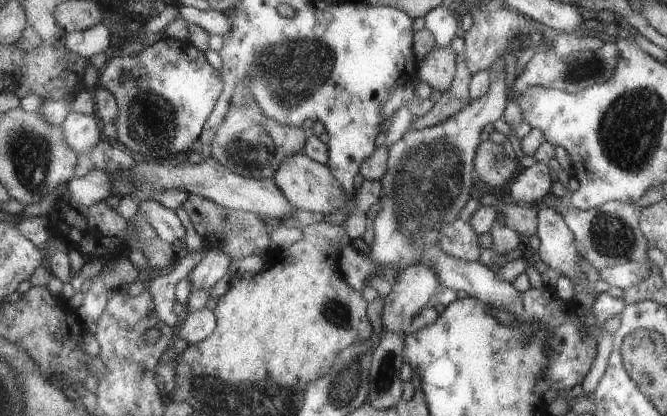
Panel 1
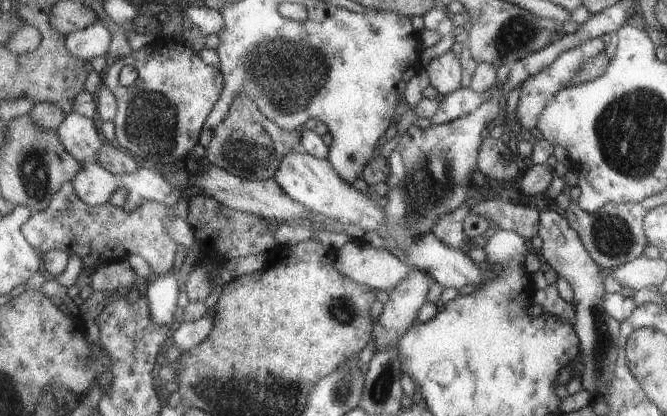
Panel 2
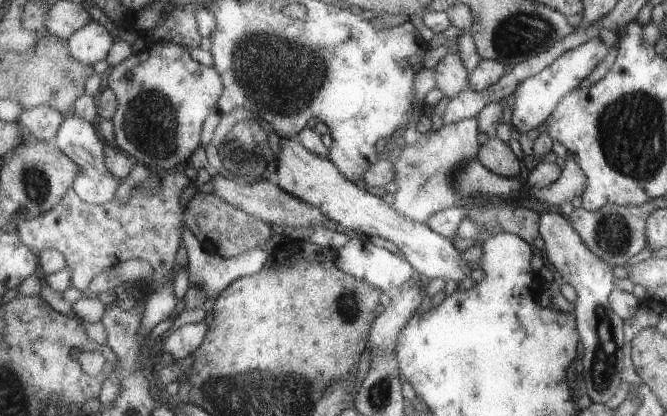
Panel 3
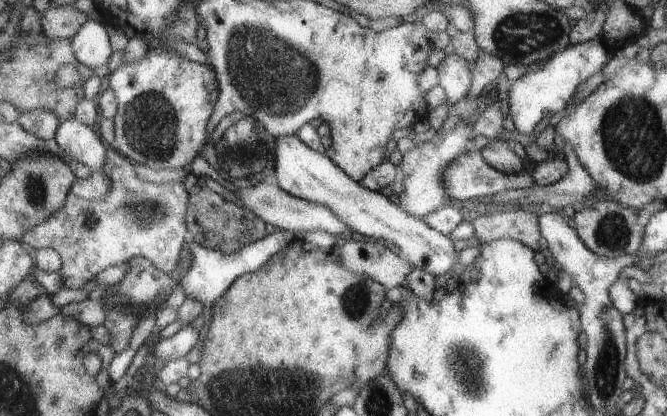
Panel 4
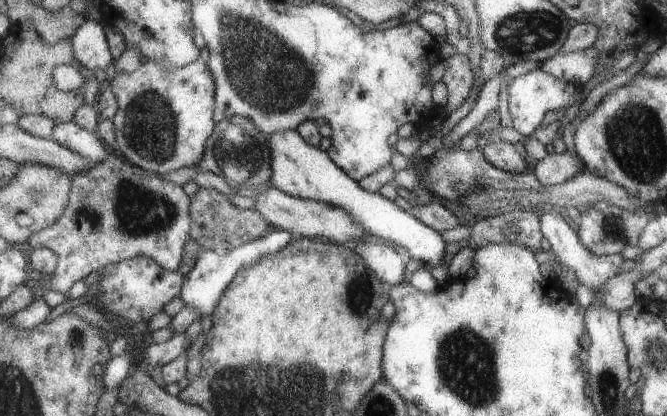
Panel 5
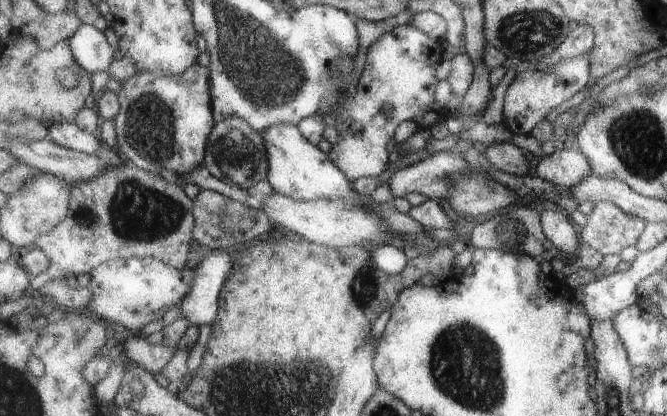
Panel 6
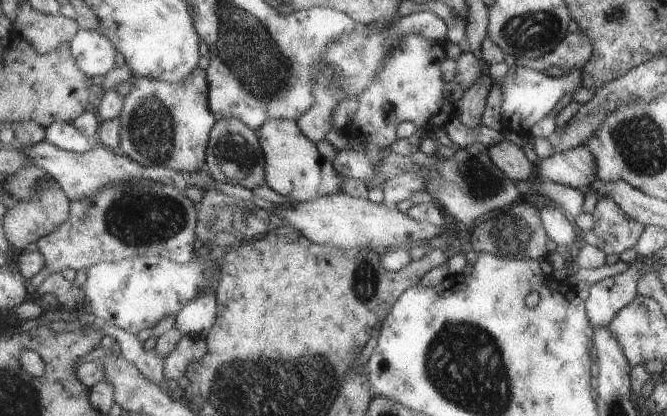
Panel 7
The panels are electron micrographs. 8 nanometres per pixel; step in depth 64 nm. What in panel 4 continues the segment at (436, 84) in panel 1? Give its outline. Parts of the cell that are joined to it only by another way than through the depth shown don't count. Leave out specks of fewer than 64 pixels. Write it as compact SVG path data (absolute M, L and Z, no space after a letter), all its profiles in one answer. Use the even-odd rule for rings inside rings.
M459 54L447 56L439 66L439 86L445 90L449 98L449 106L461 104L465 96L469 96L469 90L473 88L473 66Z

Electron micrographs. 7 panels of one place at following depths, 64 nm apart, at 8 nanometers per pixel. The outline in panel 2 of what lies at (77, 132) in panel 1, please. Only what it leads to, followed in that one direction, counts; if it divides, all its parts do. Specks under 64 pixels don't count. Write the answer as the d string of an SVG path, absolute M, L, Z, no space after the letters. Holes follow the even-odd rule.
M77 112L69 114L69 116L65 118L65 122L61 124L61 128L57 130L57 134L59 134L59 138L61 138L61 144L65 144L65 148L83 164L81 174L79 174L71 184L75 186L77 196L81 196L81 200L87 202L89 206L109 204L111 196L113 196L115 190L119 190L119 188L129 194L129 198L127 198L127 202L125 202L125 206L123 206L123 208L129 210L129 212L137 210L137 208L139 208L143 202L147 202L147 200L155 200L155 202L161 202L161 204L167 204L167 206L175 208L175 204L179 202L179 198L185 196L181 188L175 188L175 186L169 184L167 174L165 174L163 170L149 170L149 168L141 166L141 168L139 168L137 172L133 172L133 174L113 176L113 174L109 174L105 168L101 168L101 164L99 164L99 160L97 160L97 154L99 154L99 150L101 150L101 146L103 146L103 140L101 140L101 134L99 134L99 130L97 130L95 120L91 120L91 118L87 118L87 116L81 116L81 114L77 114Z

